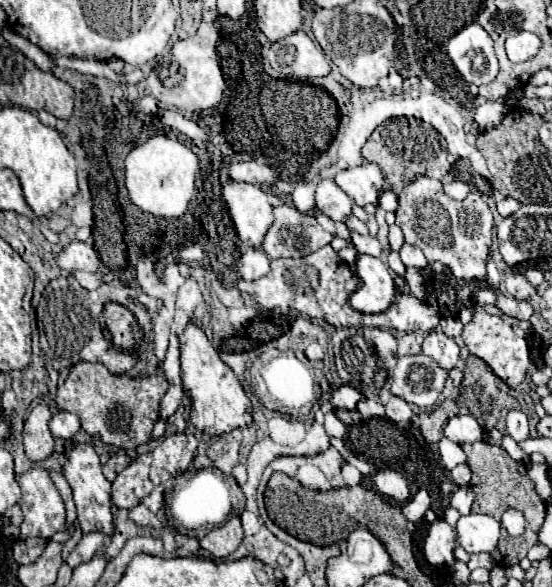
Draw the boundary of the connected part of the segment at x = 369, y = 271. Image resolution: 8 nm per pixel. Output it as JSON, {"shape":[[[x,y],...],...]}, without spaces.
{"shape":[[[360,254],[356,260],[356,274],[362,284],[350,296],[352,308],[366,314],[378,314],[388,310],[398,292],[390,268],[380,258]]]}

